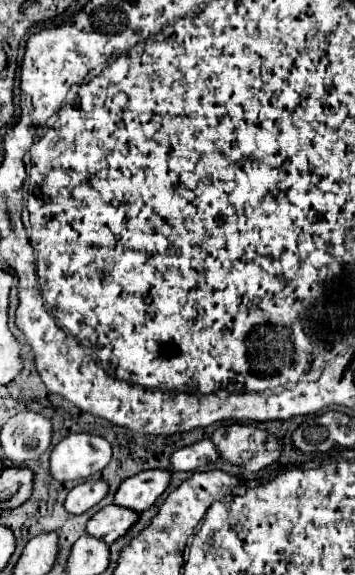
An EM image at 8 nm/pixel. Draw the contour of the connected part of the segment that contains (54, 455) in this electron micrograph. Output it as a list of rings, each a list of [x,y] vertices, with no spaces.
[[[69,434],[51,452],[51,474],[59,482],[89,478],[111,460],[111,444],[95,434]]]

